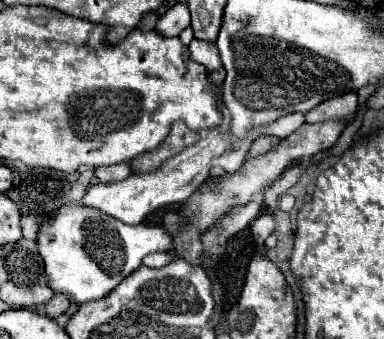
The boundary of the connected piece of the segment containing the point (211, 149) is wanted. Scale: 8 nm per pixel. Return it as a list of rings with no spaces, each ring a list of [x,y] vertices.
[[[288,114],[280,120],[276,120],[272,126],[264,128],[264,130],[252,130],[252,134],[244,140],[244,142],[232,142],[232,138],[228,138],[228,128],[220,128],[220,130],[212,130],[206,132],[208,136],[200,138],[194,146],[184,148],[184,154],[178,154],[176,158],[170,158],[162,170],[156,170],[156,174],[142,174],[142,176],[128,176],[122,182],[112,182],[112,184],[96,184],[92,186],[84,198],[82,198],[82,206],[86,208],[96,208],[112,218],[118,218],[124,224],[130,226],[138,226],[142,224],[148,214],[156,212],[162,206],[170,206],[170,204],[182,204],[186,202],[208,178],[210,178],[210,168],[212,166],[222,166],[226,172],[236,172],[244,158],[246,152],[252,144],[252,140],[256,140],[262,134],[270,134],[270,136],[278,136],[278,138],[286,138],[290,134],[294,134],[300,126],[304,124],[304,114]]]

